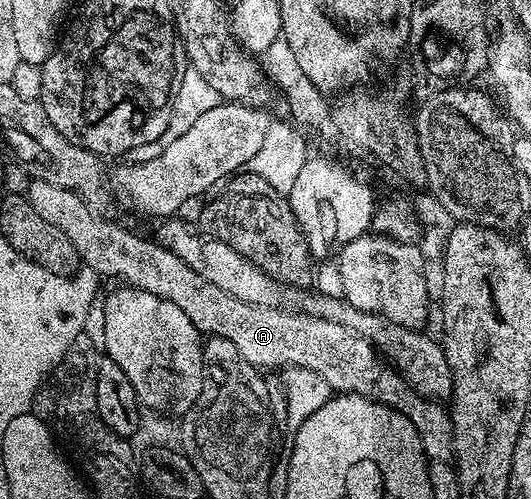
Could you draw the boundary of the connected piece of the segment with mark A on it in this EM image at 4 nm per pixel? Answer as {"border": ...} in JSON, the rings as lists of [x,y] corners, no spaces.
{"border":[[[35,181],[31,188],[26,188],[25,194],[27,200],[33,205],[33,209],[37,209],[37,213],[41,213],[41,217],[45,217],[45,221],[49,221],[49,225],[57,225],[57,229],[61,229],[61,233],[65,233],[65,237],[69,237],[69,241],[73,241],[73,249],[77,249],[80,260],[96,275],[100,277],[108,275],[111,279],[119,279],[115,281],[140,287],[157,297],[169,300],[172,307],[181,309],[181,313],[185,313],[185,317],[189,317],[191,326],[196,332],[204,331],[204,336],[216,335],[233,341],[233,345],[237,345],[241,357],[245,357],[245,361],[249,361],[254,367],[260,369],[267,369],[267,366],[271,366],[271,369],[275,369],[275,366],[279,366],[279,369],[286,368],[294,359],[301,357],[302,351],[307,351],[309,343],[317,343],[315,334],[319,328],[319,319],[300,317],[298,314],[288,313],[282,309],[249,305],[245,301],[237,301],[237,297],[229,297],[229,293],[225,293],[225,289],[217,289],[217,285],[206,283],[193,268],[185,265],[185,261],[181,261],[181,257],[177,257],[177,253],[173,253],[154,238],[151,238],[152,240],[142,239],[141,236],[134,235],[129,228],[102,219],[87,204],[90,202],[77,192],[64,187],[53,187],[46,181]]]}

